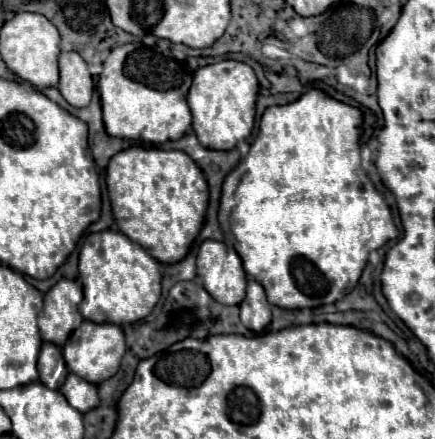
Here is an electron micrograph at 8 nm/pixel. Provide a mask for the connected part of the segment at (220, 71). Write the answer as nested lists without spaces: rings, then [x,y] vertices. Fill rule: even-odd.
[[[218,61],[206,67],[200,67],[194,73],[188,105],[192,111],[192,129],[198,141],[208,149],[234,149],[238,141],[246,139],[254,127],[254,105],[258,95],[258,79],[250,65],[240,61]]]

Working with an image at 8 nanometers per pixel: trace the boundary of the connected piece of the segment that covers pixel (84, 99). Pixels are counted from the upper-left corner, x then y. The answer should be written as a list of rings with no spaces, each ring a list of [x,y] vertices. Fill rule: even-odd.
[[[60,53],[60,93],[74,107],[86,107],[92,99],[92,75],[86,61],[76,53]]]

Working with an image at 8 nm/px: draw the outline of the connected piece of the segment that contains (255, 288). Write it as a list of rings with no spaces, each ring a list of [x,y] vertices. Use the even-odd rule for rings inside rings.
[[[248,281],[246,297],[240,303],[240,321],[250,331],[262,333],[262,331],[266,331],[264,327],[268,327],[270,319],[272,319],[270,303],[268,303],[268,299],[264,295],[262,285],[258,281]]]

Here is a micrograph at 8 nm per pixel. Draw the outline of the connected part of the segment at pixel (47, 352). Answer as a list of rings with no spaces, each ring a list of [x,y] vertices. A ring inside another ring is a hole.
[[[50,343],[42,345],[40,357],[38,357],[38,373],[40,373],[40,381],[46,387],[60,389],[60,385],[68,375],[68,369],[64,365],[62,349],[58,345],[50,345]]]

